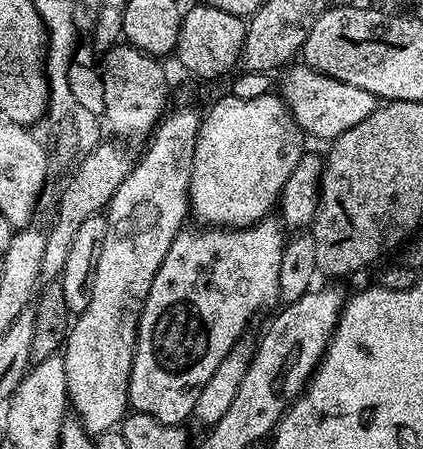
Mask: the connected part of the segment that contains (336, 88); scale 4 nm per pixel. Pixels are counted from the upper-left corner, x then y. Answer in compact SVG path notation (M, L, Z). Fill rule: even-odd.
M305 62L287 67L284 75L286 77L283 78L280 89L282 101L294 115L294 121L302 128L303 133L310 138L315 136L325 142L334 141L346 130L362 122L380 105L378 97L368 94L368 90L360 90L360 86L348 86L348 82L340 82L336 78L326 76L310 68Z

